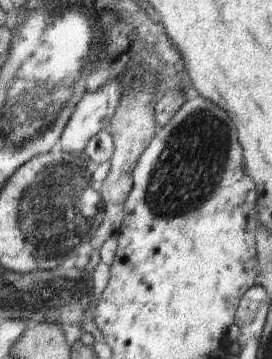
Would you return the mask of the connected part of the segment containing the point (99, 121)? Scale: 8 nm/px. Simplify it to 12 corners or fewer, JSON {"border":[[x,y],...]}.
{"border":[[117,76],[86,92],[65,126],[62,151],[84,152],[107,130],[122,93]]}

